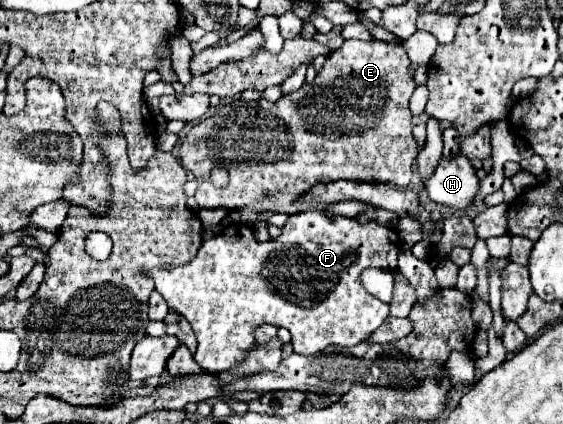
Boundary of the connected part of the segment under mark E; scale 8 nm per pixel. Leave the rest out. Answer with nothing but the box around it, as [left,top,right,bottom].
[179,40,419,210]

